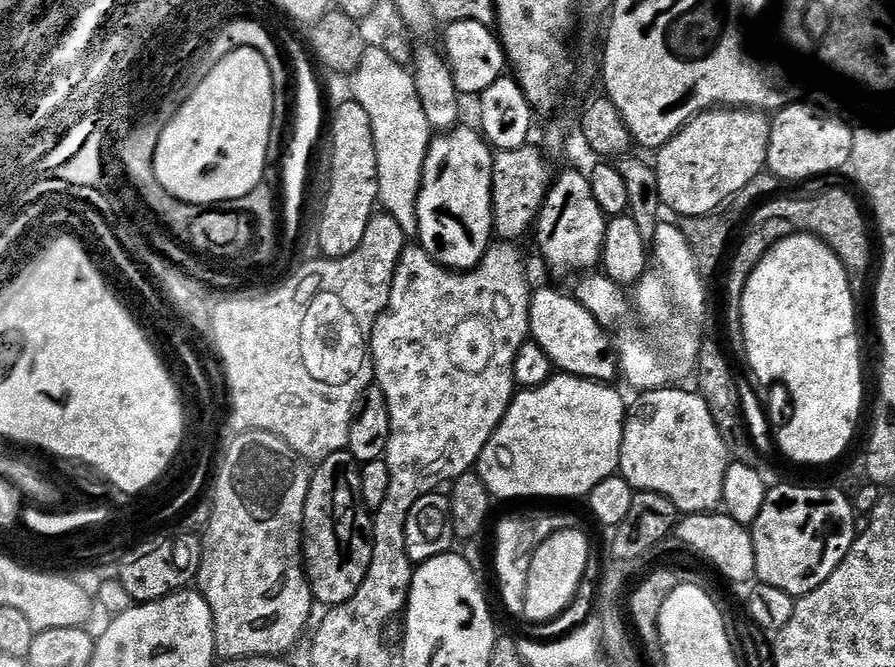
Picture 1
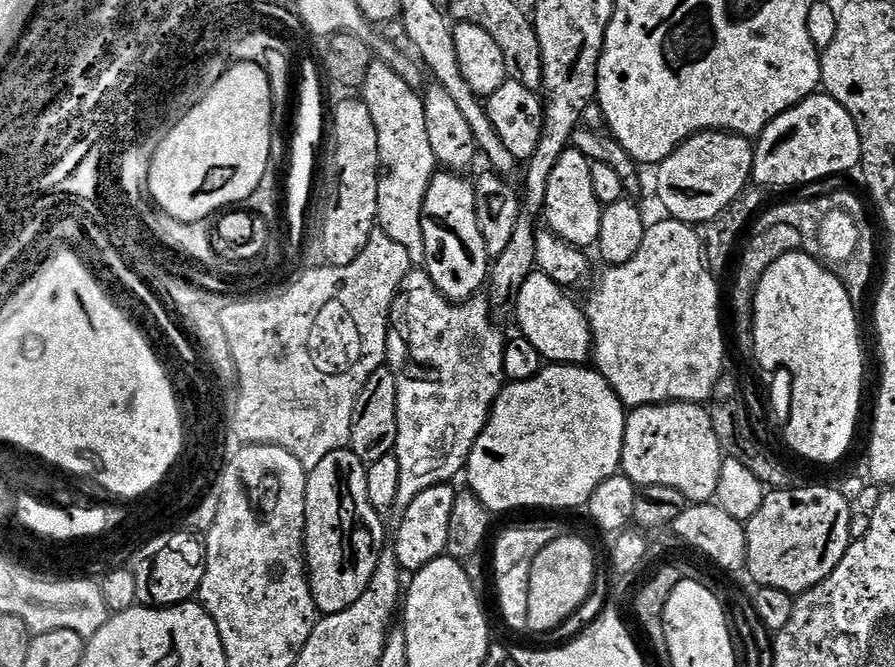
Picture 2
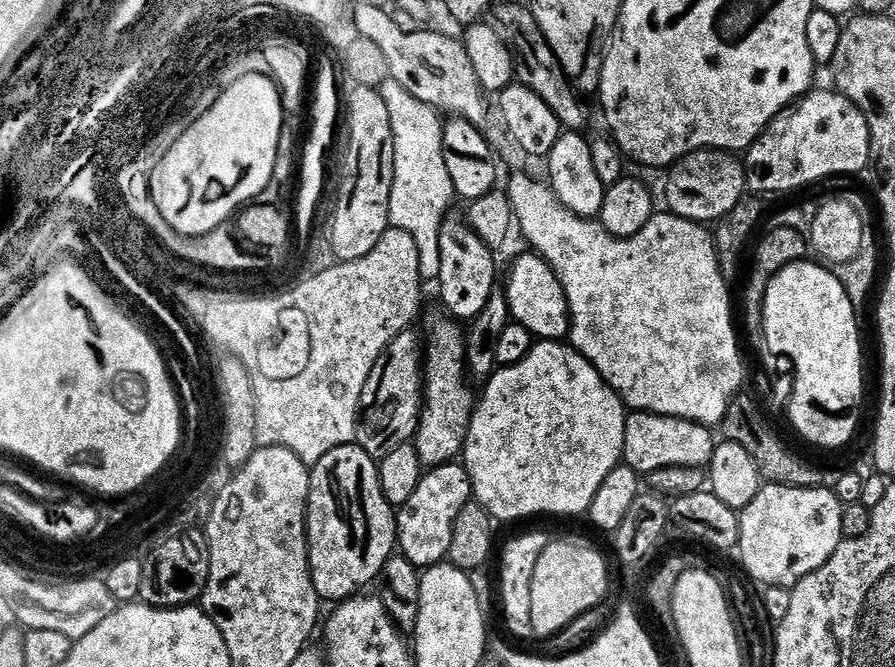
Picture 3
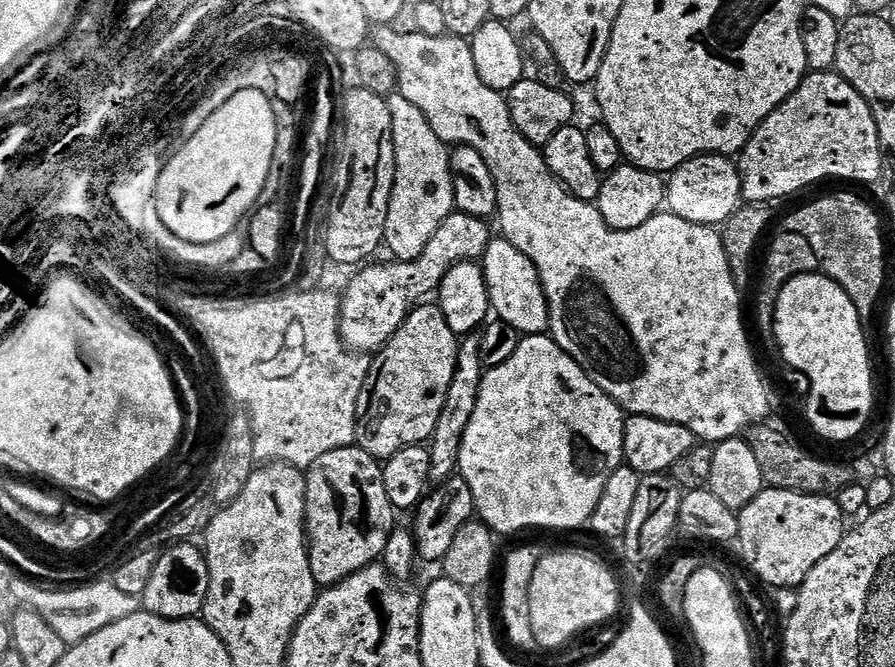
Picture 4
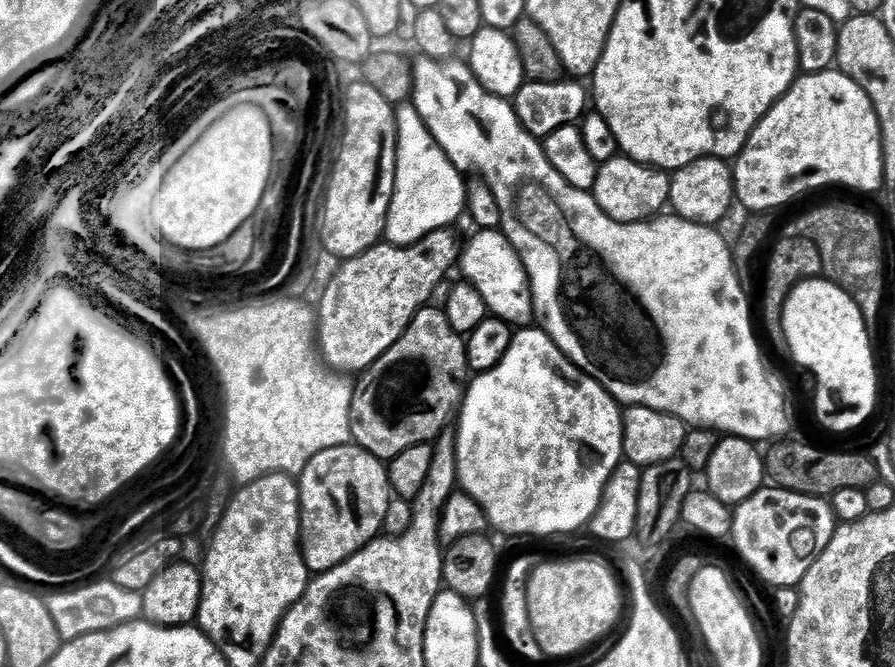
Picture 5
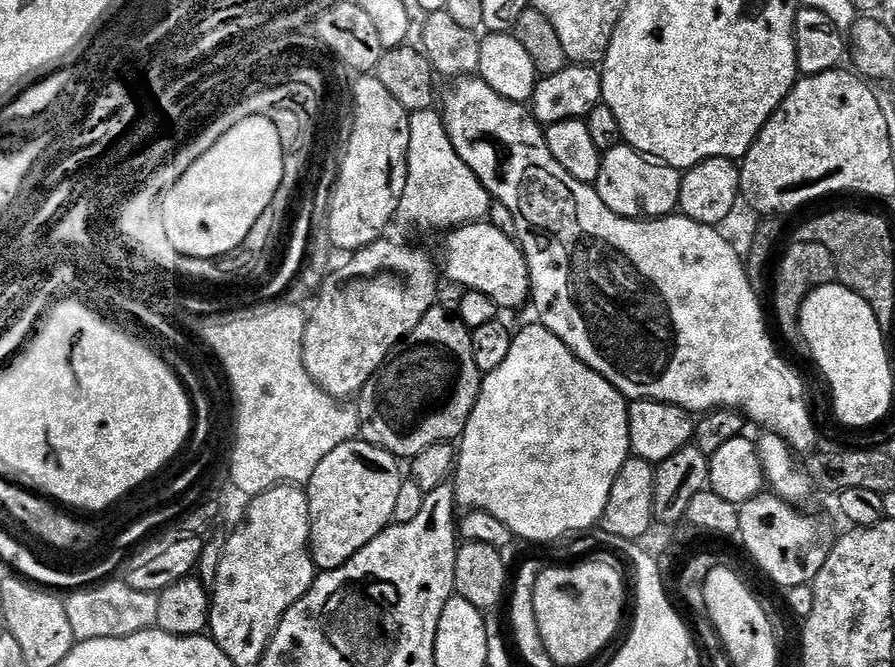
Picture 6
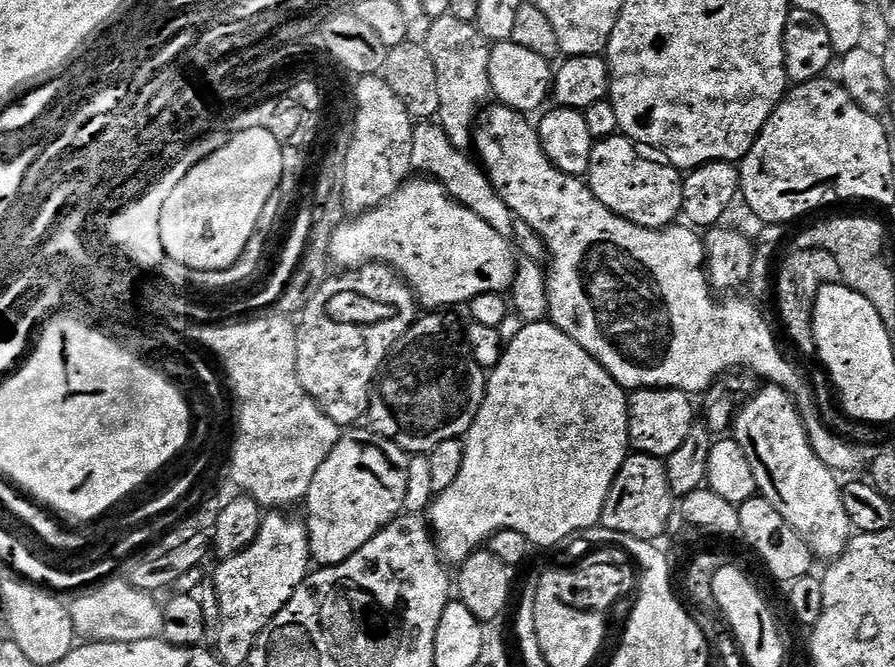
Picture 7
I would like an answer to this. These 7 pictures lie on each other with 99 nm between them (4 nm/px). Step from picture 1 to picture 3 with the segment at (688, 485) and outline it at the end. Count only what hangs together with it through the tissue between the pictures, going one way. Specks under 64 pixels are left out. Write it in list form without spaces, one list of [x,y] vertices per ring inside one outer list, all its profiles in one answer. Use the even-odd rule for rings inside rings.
[[[649,412],[629,415],[624,426],[623,463],[638,474],[647,474],[663,468],[703,469],[703,464],[707,465],[714,455],[712,436],[708,432],[711,431],[705,425],[696,424],[693,420],[683,420],[677,416],[658,416]]]

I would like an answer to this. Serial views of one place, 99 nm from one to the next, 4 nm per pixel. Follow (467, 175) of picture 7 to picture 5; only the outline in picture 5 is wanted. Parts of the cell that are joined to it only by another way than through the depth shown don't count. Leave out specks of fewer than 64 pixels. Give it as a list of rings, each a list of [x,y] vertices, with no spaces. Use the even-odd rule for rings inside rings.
[[[410,102],[399,105],[396,108],[394,198],[384,227],[387,243],[408,248],[439,228],[452,228],[455,220],[465,215],[468,203],[466,180],[460,176],[463,176],[461,169],[455,168],[452,159],[440,149],[416,107]]]

